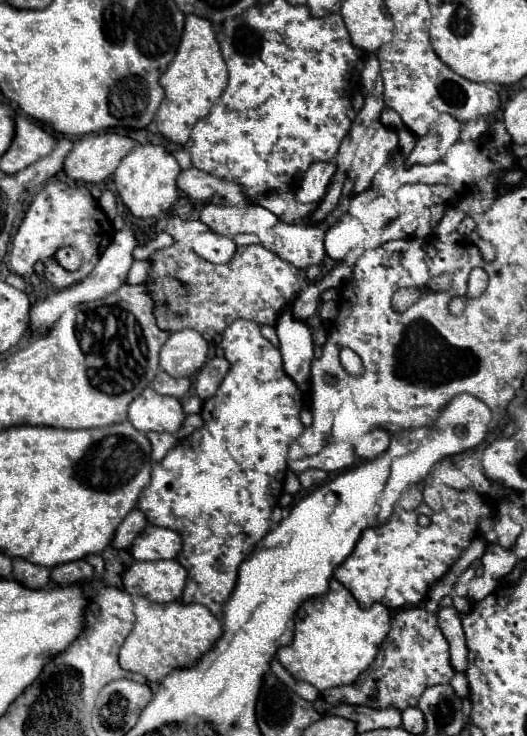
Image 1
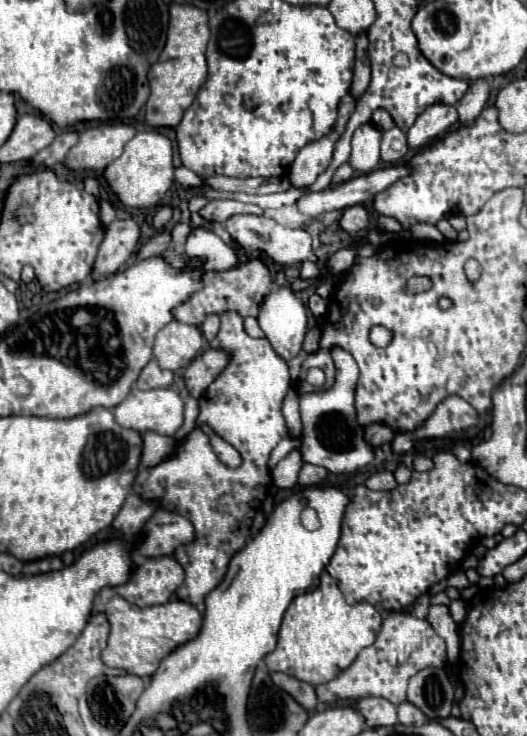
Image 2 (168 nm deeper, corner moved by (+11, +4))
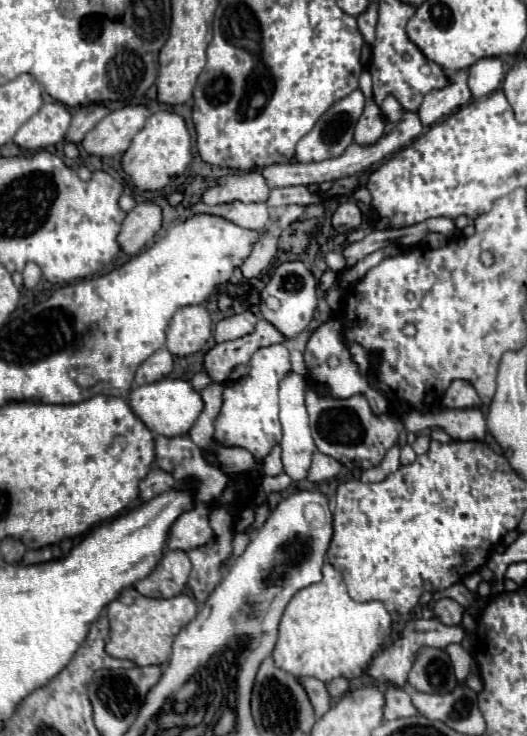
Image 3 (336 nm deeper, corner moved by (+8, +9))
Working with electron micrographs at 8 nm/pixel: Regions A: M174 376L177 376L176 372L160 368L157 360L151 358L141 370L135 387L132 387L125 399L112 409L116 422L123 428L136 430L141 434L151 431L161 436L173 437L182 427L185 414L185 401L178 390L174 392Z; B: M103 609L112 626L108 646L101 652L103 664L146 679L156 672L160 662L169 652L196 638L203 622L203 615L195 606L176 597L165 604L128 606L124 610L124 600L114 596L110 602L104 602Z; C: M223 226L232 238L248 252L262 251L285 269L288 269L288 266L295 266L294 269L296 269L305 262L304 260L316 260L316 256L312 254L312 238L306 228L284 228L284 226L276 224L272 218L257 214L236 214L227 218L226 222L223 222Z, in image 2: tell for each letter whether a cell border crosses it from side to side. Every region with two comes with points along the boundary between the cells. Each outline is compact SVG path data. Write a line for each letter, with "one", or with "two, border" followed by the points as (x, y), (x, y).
A: two, border (173, 386), (149, 389), (135, 387)
B: one
C: one

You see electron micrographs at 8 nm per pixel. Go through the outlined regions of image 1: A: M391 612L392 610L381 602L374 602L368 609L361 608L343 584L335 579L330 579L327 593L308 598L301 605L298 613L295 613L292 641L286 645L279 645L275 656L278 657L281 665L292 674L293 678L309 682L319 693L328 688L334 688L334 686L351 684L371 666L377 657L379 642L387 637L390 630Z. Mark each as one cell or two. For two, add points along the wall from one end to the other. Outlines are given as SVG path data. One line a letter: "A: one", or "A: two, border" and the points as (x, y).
A: one

